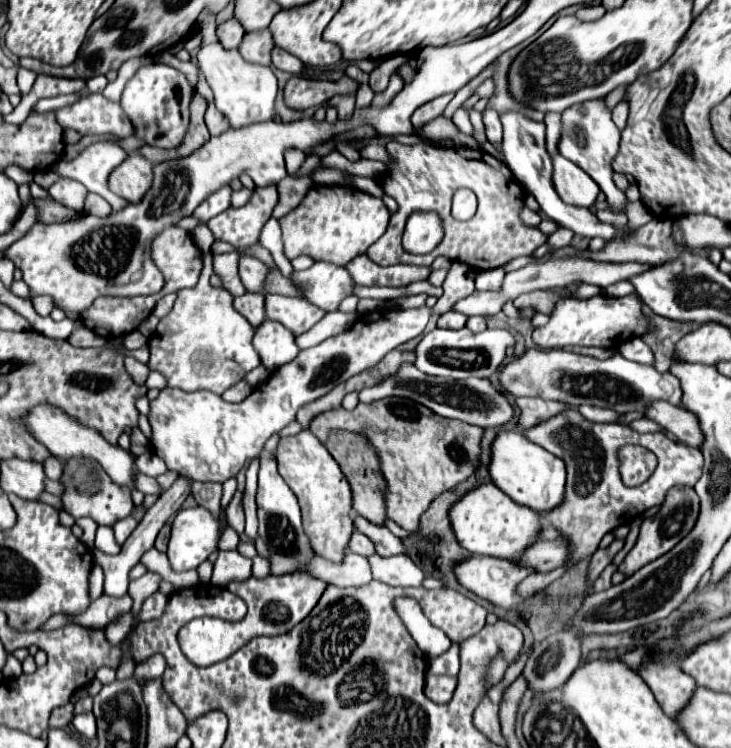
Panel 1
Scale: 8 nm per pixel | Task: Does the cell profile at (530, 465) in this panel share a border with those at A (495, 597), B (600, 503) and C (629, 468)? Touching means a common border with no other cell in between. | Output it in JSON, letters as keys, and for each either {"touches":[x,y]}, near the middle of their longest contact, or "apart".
{"A":"apart","B":{"touches":[559,459]},"C":"apart"}

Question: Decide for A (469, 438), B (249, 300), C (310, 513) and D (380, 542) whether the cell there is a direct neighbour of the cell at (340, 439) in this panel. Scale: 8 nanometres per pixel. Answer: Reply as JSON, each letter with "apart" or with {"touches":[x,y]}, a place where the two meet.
{"A":{"touches":[377,457]},"B":"apart","C":{"touches":[343,475]},"D":{"touches":[368,519]}}

